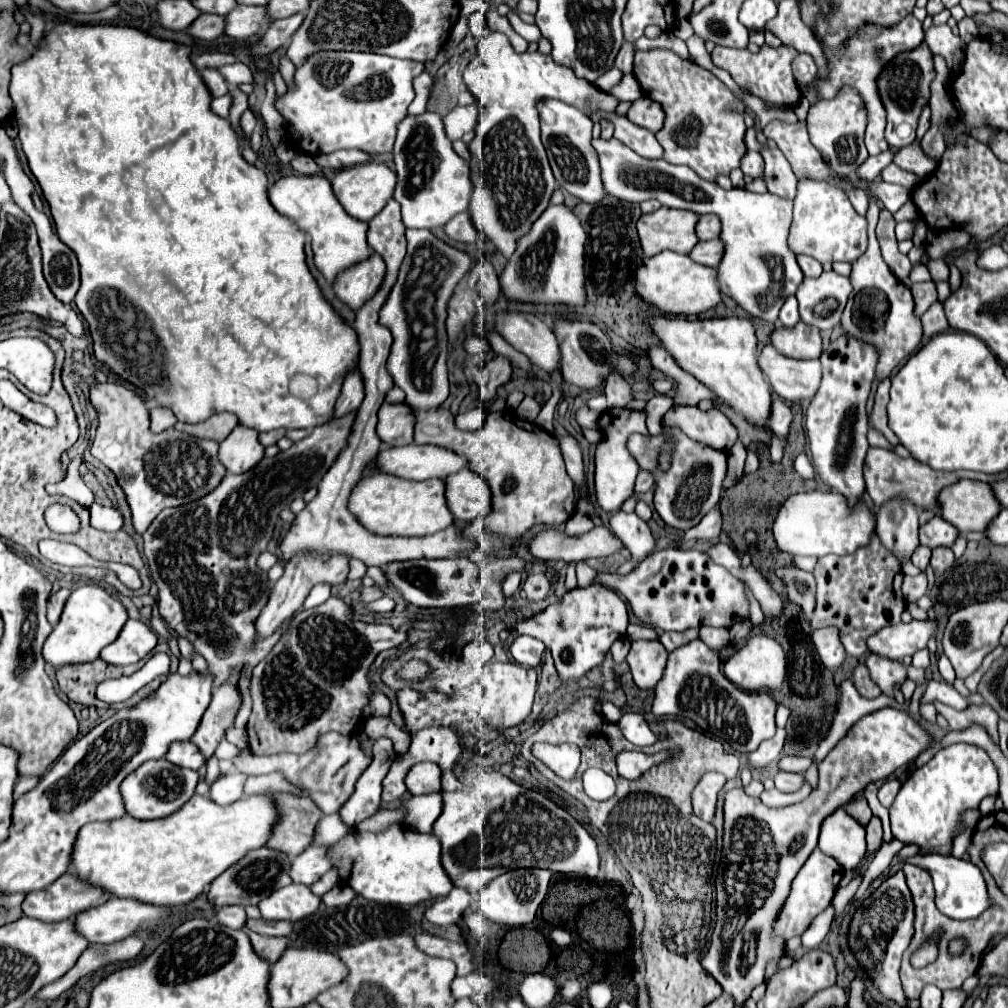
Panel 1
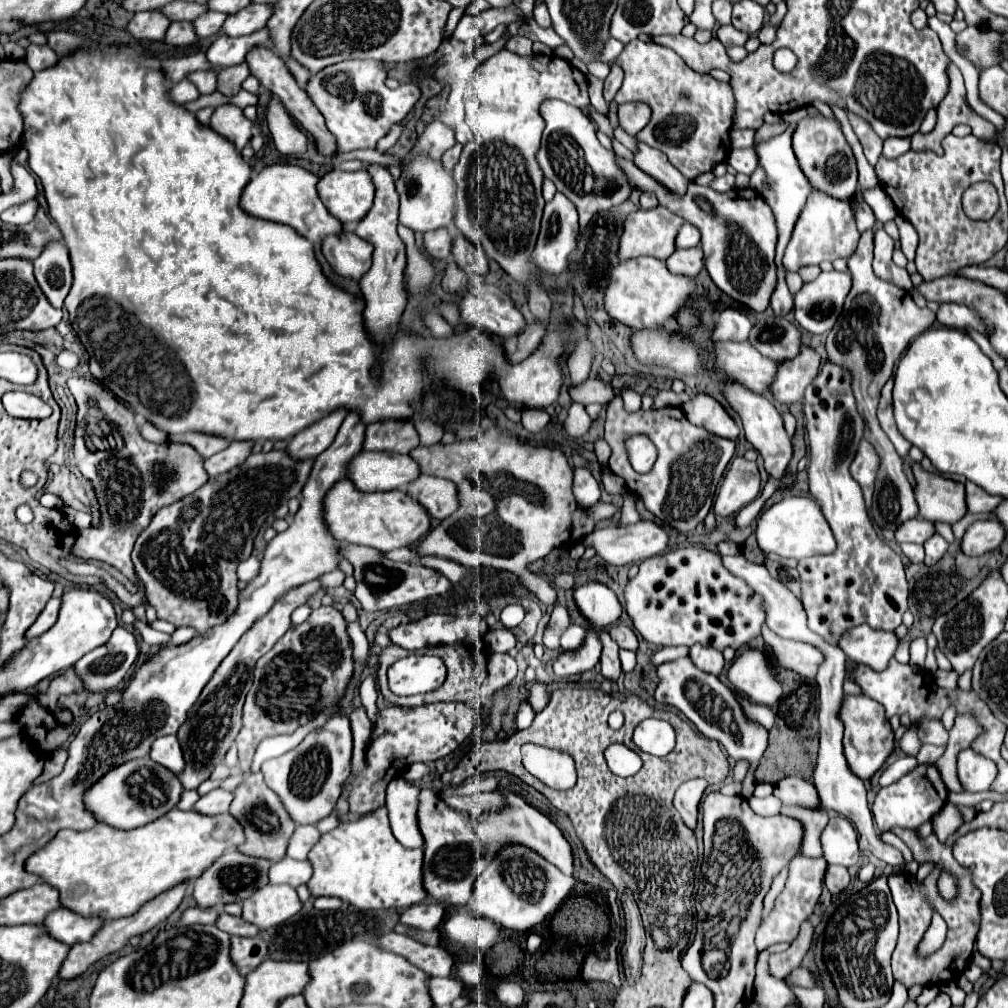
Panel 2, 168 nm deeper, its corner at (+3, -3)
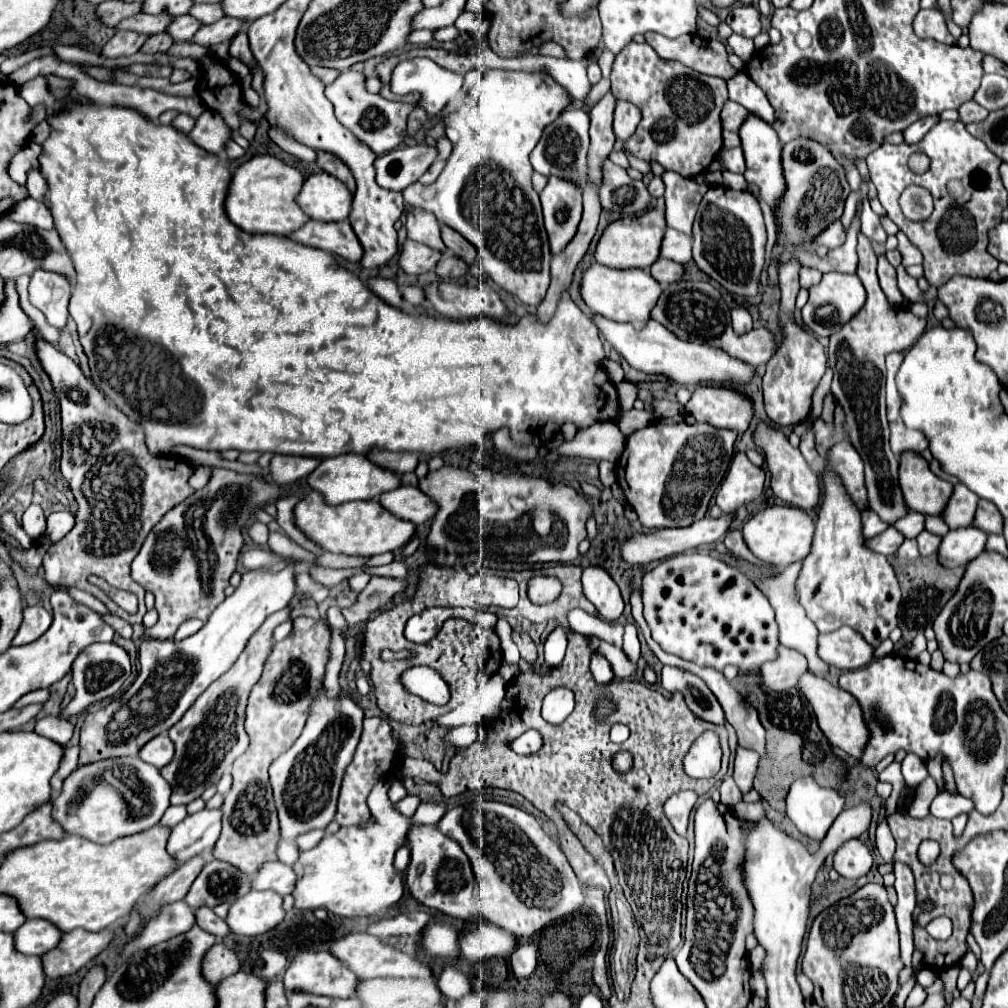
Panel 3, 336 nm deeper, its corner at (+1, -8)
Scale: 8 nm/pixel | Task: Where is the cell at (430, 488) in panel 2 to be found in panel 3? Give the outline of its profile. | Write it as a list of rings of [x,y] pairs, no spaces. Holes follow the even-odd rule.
[[[402,485],[394,491],[382,493],[380,503],[390,513],[416,525],[426,523],[432,519],[432,515],[436,515],[436,503],[432,503],[432,499],[428,499],[428,495],[424,495],[418,487],[410,485]]]

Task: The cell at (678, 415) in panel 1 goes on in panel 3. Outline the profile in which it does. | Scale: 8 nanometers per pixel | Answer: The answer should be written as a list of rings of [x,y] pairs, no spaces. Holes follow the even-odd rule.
[[[698,387],[684,409],[700,423],[738,433],[744,433],[752,419],[750,401],[724,387]]]

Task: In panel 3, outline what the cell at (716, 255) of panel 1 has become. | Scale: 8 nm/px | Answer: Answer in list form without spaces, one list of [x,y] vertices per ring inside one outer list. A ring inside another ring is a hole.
[[[660,257],[652,267],[650,267],[650,273],[656,281],[660,281],[662,285],[670,285],[670,283],[676,283],[680,279],[684,279],[684,273],[686,273],[686,267],[680,265],[680,263],[672,263],[672,259],[664,259]]]

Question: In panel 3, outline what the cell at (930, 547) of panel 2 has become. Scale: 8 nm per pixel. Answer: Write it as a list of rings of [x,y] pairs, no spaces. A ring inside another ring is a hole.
[[[922,531],[922,533],[916,537],[916,541],[918,541],[920,553],[922,553],[924,557],[936,553],[936,547],[940,547],[940,537],[938,537],[938,535],[932,535],[930,531]]]

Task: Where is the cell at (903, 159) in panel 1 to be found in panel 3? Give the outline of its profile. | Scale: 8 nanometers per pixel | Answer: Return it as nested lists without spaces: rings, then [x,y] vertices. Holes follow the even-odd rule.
[[[966,101],[958,109],[958,115],[960,115],[958,121],[962,121],[964,125],[968,125],[968,123],[980,123],[980,121],[984,121],[988,117],[988,111],[984,107],[980,107],[976,101]]]

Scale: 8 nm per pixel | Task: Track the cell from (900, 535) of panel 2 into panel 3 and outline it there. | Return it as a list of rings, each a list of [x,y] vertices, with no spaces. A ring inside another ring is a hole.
[[[888,527],[882,535],[878,535],[878,537],[874,537],[874,539],[868,539],[868,547],[870,547],[872,551],[880,553],[880,555],[890,557],[890,555],[894,555],[894,553],[898,551],[898,547],[900,547],[900,543],[902,543],[904,539],[906,539],[906,537],[904,537],[896,527]]]

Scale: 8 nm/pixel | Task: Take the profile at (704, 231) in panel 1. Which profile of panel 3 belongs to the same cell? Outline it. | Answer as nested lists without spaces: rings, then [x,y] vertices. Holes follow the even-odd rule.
[[[666,229],[666,235],[660,247],[660,257],[668,257],[678,263],[690,263],[692,261],[692,237],[676,229]]]

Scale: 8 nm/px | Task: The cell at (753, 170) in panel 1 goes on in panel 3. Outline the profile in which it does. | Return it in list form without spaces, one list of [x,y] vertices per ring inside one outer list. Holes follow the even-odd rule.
[[[734,147],[734,149],[724,149],[722,151],[722,159],[724,159],[724,165],[728,171],[732,173],[744,173],[744,153],[742,153],[742,147]]]

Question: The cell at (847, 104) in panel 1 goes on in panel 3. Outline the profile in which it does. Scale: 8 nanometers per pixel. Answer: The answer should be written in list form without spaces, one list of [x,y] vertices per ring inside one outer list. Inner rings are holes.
[[[800,137],[786,143],[782,149],[782,167],[788,189],[778,209],[778,221],[782,227],[784,243],[796,245],[816,237],[826,225],[840,219],[844,201],[850,195],[850,185],[844,167],[816,139]]]

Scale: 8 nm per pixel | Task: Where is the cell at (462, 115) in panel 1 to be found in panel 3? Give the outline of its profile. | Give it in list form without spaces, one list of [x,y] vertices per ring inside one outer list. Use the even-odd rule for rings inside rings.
[[[420,143],[376,157],[374,167],[378,185],[390,191],[402,191],[430,169],[430,165],[436,161],[436,155],[436,145]]]

